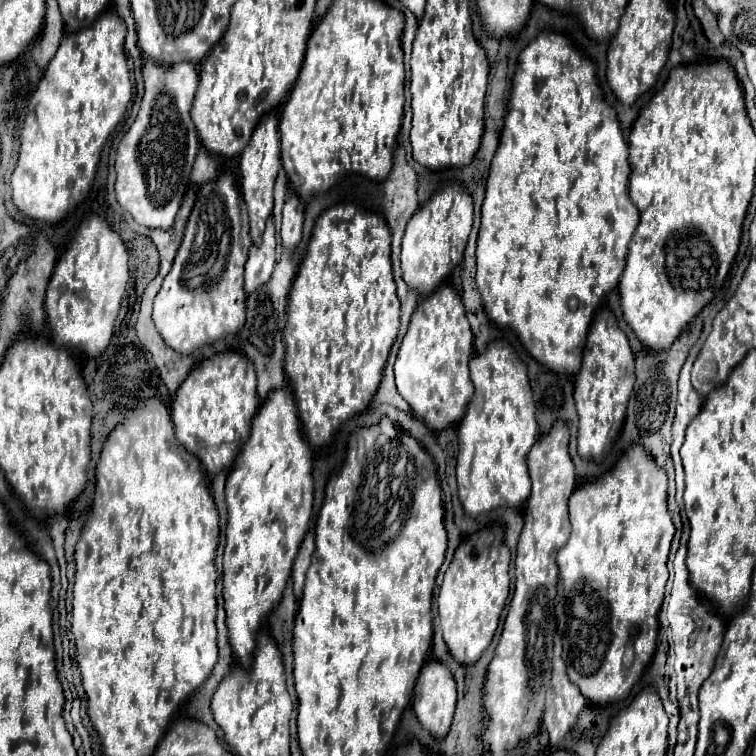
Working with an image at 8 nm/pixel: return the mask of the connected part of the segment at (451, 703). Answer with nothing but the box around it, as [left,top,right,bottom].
[413,660,457,738]

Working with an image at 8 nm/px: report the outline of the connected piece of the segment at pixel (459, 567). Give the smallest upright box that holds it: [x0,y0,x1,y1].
[437,524,509,664]

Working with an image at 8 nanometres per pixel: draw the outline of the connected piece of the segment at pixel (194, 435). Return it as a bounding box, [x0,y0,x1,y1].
[171,352,259,476]

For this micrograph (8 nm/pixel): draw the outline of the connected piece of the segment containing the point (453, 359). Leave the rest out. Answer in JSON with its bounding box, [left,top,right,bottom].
[395,284,473,432]

